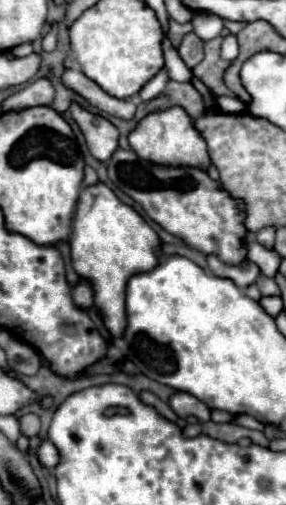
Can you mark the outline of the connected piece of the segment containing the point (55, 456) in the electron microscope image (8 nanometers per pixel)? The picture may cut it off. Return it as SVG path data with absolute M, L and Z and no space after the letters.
M45 440L45 442L41 442L41 446L37 448L37 458L39 458L39 462L43 464L43 466L47 466L47 468L55 468L57 464L59 464L59 450L57 450L57 446L53 444L53 442L49 442L49 440Z

